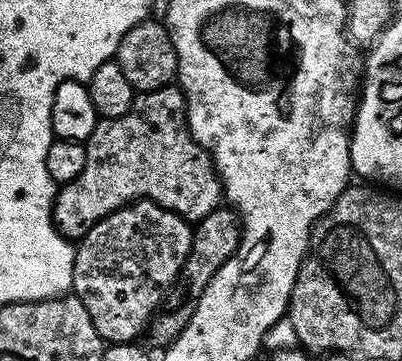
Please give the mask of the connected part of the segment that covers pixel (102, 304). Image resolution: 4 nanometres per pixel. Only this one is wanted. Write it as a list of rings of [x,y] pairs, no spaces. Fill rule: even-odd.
[[[147,200],[112,211],[112,215],[100,219],[80,238],[74,251],[72,293],[80,299],[80,303],[84,303],[88,315],[92,315],[92,327],[96,327],[103,342],[125,345],[137,342],[141,333],[143,336],[151,318],[159,312],[174,288],[174,280],[188,259],[191,247],[192,229],[188,222],[156,202]]]

